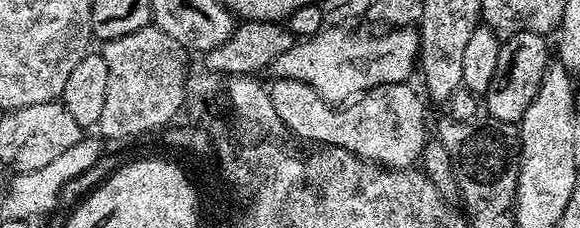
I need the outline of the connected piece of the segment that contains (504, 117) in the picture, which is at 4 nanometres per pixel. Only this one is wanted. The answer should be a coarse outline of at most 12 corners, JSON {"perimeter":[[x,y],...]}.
{"perimeter":[[537,33],[502,40],[485,96],[496,124],[518,124],[553,59]]}

